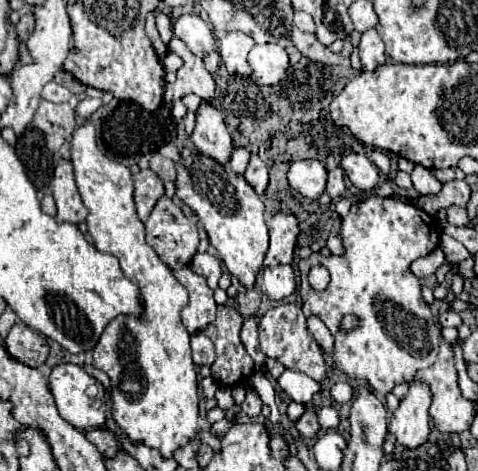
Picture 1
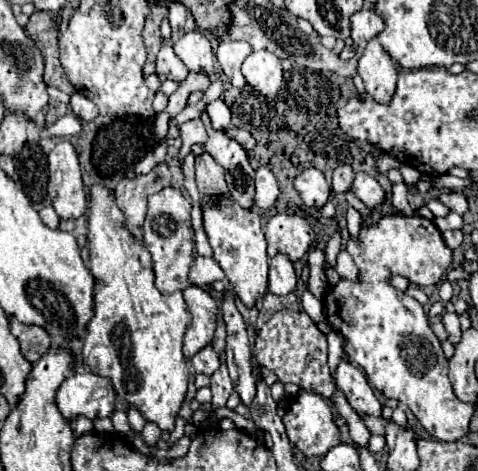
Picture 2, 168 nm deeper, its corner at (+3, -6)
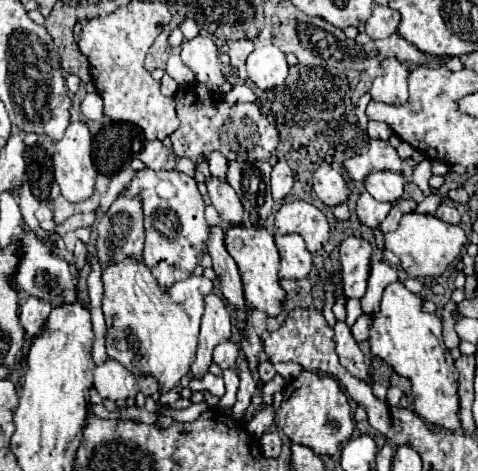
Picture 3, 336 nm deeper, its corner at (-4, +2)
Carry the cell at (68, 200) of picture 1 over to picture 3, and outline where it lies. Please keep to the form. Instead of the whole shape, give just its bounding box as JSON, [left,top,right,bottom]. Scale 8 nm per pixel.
[53,122,97,202]

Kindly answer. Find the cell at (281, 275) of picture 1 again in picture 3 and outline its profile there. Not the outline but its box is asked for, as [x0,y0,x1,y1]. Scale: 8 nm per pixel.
[275,234,311,280]

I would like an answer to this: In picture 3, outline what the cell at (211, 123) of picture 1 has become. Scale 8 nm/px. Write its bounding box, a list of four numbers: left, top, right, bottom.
[207,178,243,226]

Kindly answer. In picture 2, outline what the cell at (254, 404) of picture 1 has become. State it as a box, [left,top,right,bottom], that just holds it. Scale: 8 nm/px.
[222,292,256,406]

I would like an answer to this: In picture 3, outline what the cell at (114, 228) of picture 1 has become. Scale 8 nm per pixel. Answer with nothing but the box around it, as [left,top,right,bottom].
[103,258,213,394]

